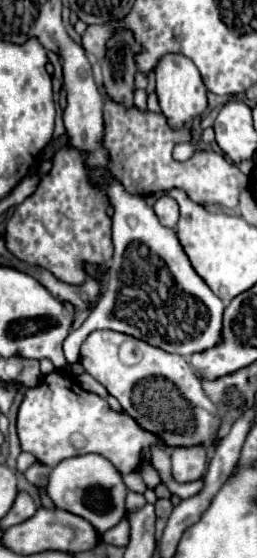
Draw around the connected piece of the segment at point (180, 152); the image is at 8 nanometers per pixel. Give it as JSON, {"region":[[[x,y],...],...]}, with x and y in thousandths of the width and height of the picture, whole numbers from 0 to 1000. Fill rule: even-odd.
{"region":[[[751,253],[751,256],[696,256],[696,260],[673,267],[673,281],[681,281],[681,285],[735,285],[759,274],[798,269],[825,269],[864,276],[840,254],[805,258],[790,256],[790,253]]]}

